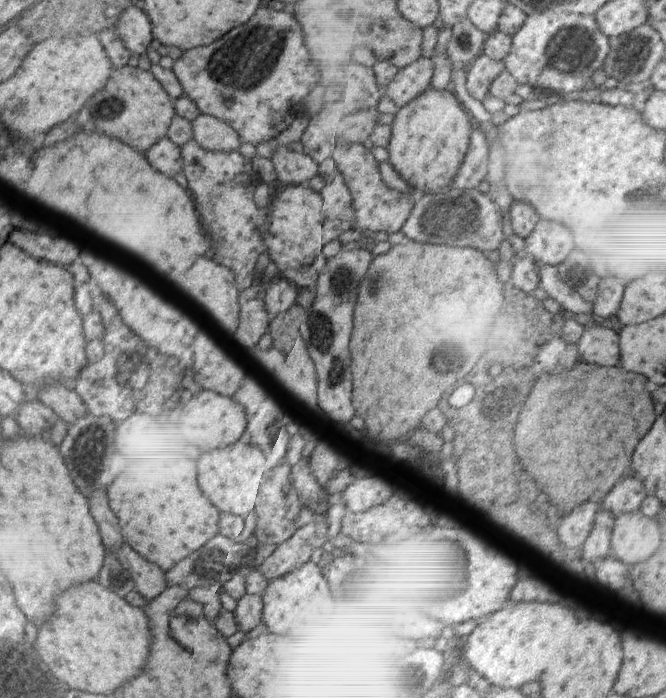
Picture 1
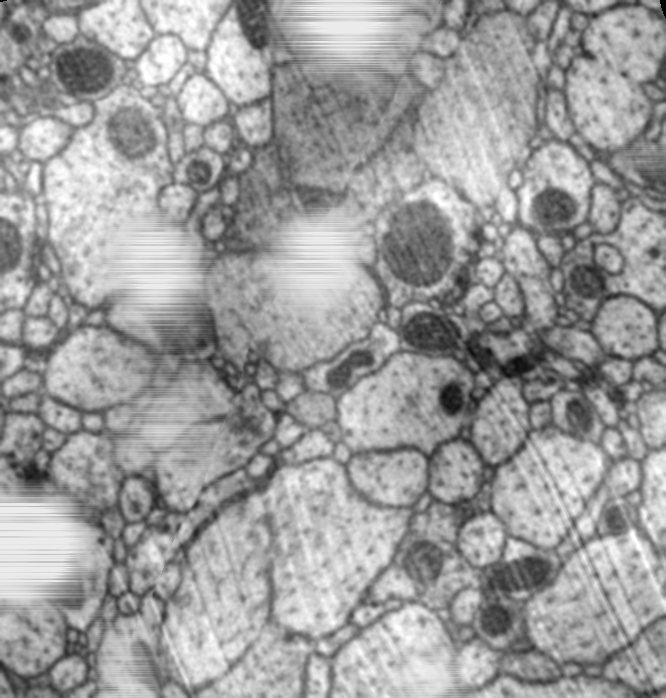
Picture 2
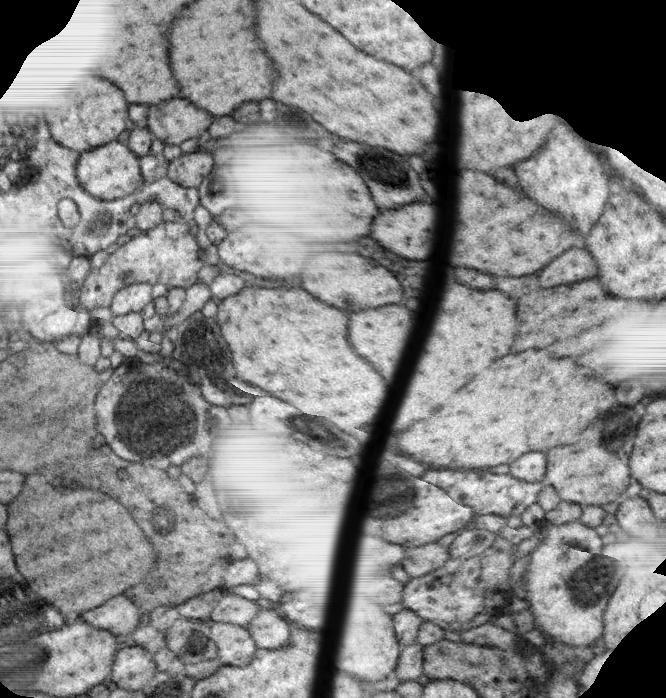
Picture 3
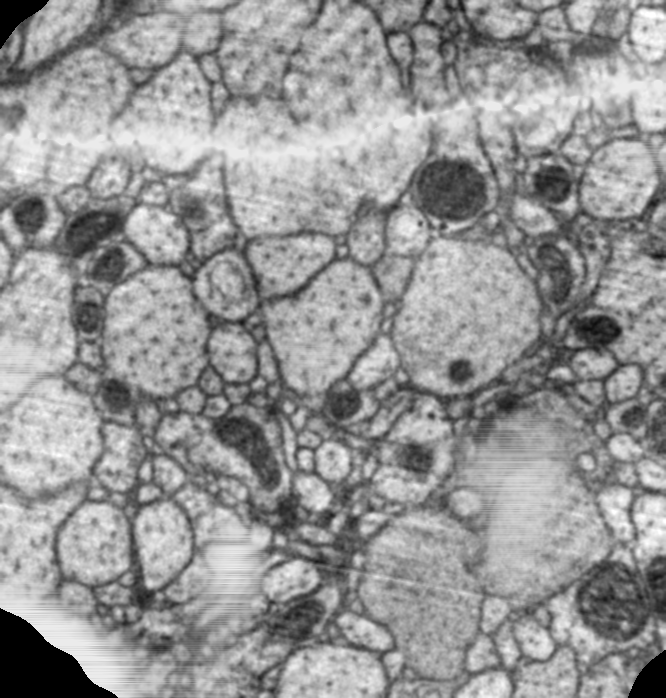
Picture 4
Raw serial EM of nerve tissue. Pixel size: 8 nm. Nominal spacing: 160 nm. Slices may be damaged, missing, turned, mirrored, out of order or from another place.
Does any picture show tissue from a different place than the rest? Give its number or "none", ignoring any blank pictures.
none

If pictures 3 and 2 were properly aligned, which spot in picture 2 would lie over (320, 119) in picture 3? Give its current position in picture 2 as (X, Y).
(604, 545)

